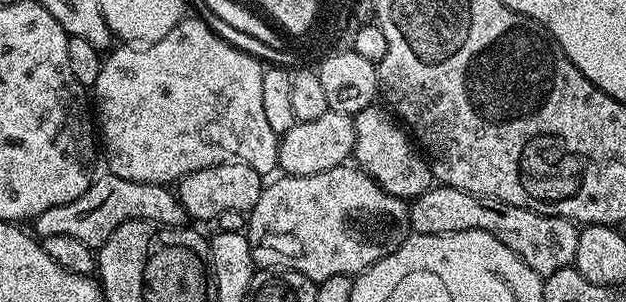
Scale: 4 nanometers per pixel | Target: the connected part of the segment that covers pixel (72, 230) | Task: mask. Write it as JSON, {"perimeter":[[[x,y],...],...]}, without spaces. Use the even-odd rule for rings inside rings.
{"perimeter":[[[108,172],[94,177],[93,182],[75,200],[47,208],[39,217],[32,219],[31,230],[38,239],[47,236],[71,236],[83,240],[83,244],[99,248],[124,222],[152,222],[157,228],[181,228],[186,225],[187,215],[183,204],[168,185],[141,183],[120,179]]]}

